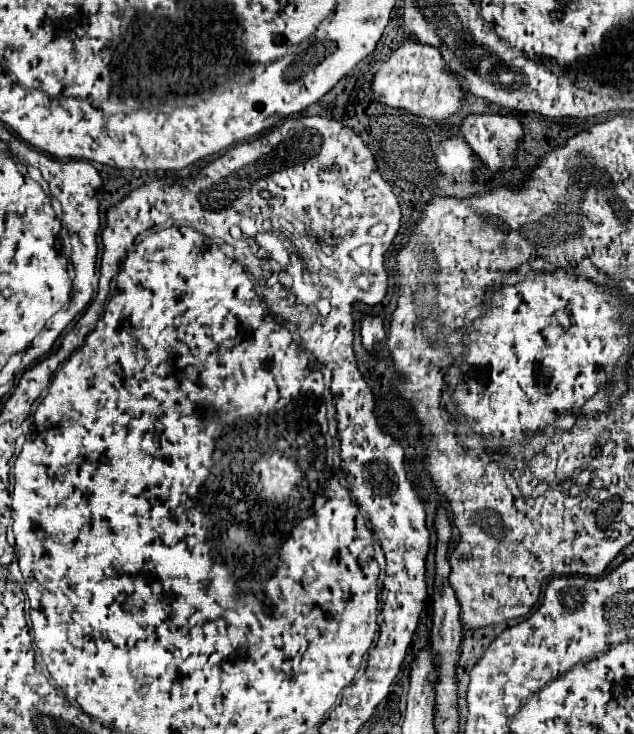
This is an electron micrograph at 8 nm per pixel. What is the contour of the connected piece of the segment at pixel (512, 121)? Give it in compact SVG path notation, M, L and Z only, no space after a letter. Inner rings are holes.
M467 114L459 132L471 150L493 170L511 168L517 154L517 142L523 128L515 116L501 114ZM501 152L501 154L499 154Z

